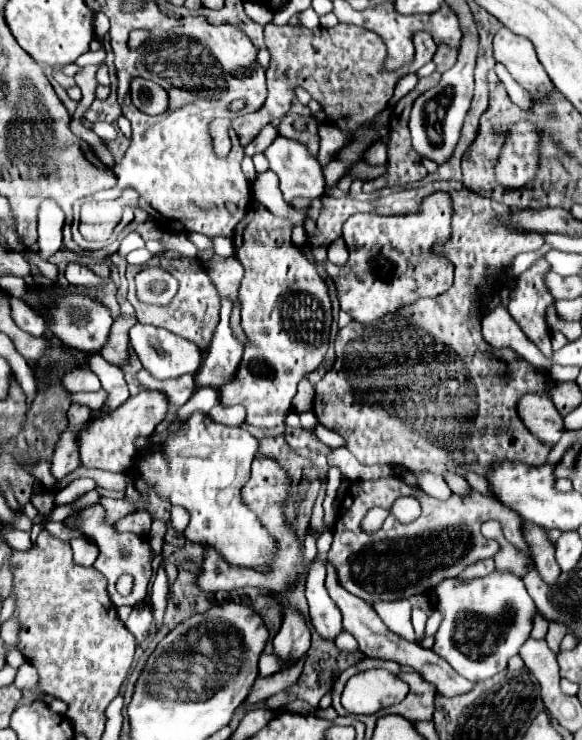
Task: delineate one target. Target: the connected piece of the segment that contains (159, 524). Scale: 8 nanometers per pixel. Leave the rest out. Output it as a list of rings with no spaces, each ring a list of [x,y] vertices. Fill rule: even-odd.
[[[153,521],[153,527],[149,531],[149,543],[151,543],[151,553],[153,557],[161,555],[161,547],[163,547],[163,537],[165,537],[165,531],[167,531],[167,525],[163,521]]]

